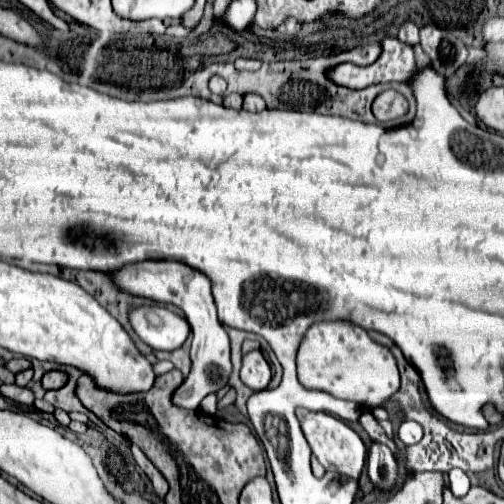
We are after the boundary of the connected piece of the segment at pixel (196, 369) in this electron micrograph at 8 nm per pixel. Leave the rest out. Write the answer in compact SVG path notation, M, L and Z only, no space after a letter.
M148 261L148 263L126 265L124 269L114 271L114 281L120 289L124 289L132 295L142 295L142 297L148 297L154 301L172 303L186 313L186 319L194 333L192 349L190 349L192 371L184 379L184 383L174 391L172 399L174 399L174 405L178 405L178 407L197 410L200 401L208 393L216 393L220 387L226 385L228 375L232 371L230 343L228 343L228 335L226 335L222 323L216 317L216 305L214 305L214 299L210 293L210 279L202 271L198 271L190 265L184 265L184 263Z

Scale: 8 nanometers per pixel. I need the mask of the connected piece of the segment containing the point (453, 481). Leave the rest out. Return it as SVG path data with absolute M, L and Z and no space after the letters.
M452 469L448 475L450 475L450 489L454 491L454 495L456 495L456 497L466 495L468 489L470 489L470 479L468 479L468 475L466 475L462 469Z

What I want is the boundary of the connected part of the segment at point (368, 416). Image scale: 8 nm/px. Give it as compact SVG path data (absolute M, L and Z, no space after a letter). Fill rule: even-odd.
M362 413L362 415L360 415L360 423L362 423L362 427L366 429L366 433L372 437L372 441L386 443L386 445L390 445L390 449L392 449L392 451L396 451L394 441L392 441L392 439L388 439L388 437L384 435L384 431L380 429L380 425L378 425L378 421L372 417L372 413Z

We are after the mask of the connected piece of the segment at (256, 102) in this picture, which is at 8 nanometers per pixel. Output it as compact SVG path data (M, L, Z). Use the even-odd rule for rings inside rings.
M250 93L250 95L246 95L246 97L244 97L244 109L246 109L246 111L256 113L256 111L264 111L264 109L266 109L266 105L264 105L264 99L262 99L260 95Z

